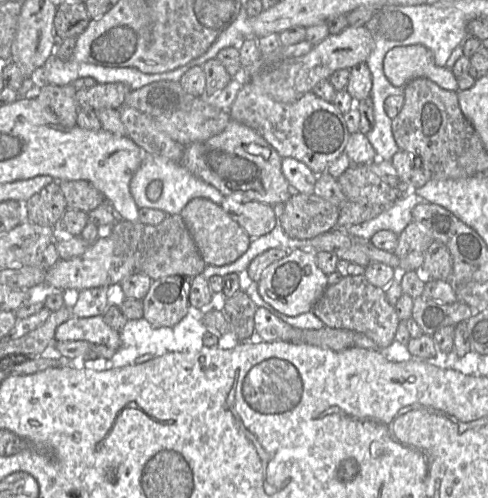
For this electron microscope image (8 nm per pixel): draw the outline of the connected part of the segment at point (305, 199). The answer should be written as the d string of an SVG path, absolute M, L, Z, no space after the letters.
M293 193L285 203L279 224L296 239L312 238L338 227L340 207L315 193Z

